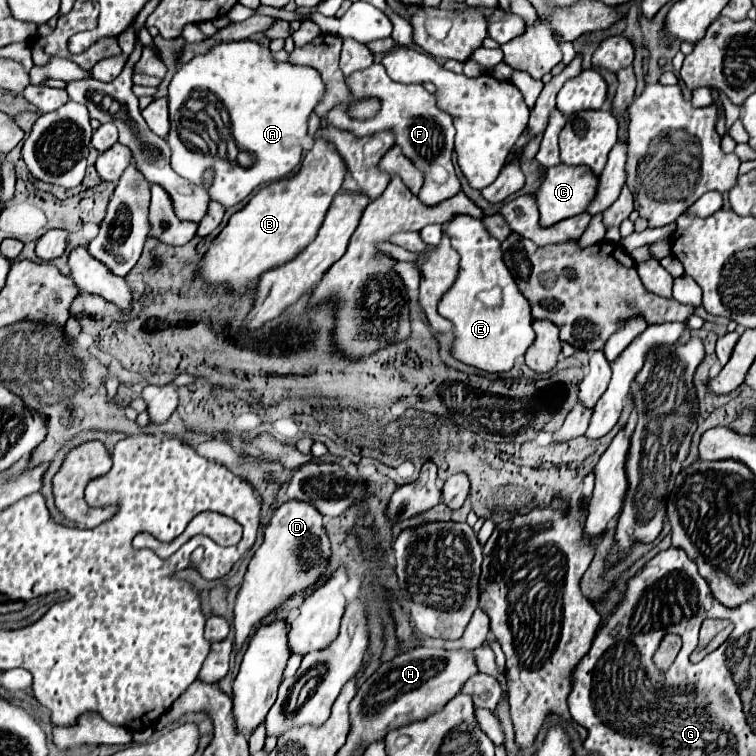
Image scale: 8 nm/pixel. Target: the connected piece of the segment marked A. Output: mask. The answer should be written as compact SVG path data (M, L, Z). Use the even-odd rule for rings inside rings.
M257 42L219 44L211 52L195 56L191 62L183 64L168 86L171 132L167 142L173 152L171 166L177 170L177 174L195 184L201 182L203 172L213 170L215 178L209 194L225 208L231 208L247 198L257 186L281 180L301 162L301 140L307 134L307 118L323 94L323 80L319 72L309 66L293 66L289 62L277 64L271 58L271 50L267 46L259 46ZM195 90L213 92L225 104L237 148L253 156L253 164L249 168L243 168L228 158L189 149L181 140L178 131L181 119L179 110Z

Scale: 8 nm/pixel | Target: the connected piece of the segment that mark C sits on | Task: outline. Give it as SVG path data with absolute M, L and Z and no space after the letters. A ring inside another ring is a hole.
M559 164L559 166L547 168L545 178L543 178L543 182L541 182L541 186L535 194L541 228L543 226L549 228L549 226L557 224L559 220L565 220L565 218L571 218L571 216L577 216L577 214L585 212L585 208L593 200L595 192L597 192L597 176L593 176L591 170L585 168L585 166Z

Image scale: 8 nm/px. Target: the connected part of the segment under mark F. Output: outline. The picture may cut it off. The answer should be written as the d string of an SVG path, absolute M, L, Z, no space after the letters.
M371 64L365 70L353 72L345 76L345 82L353 92L353 100L377 98L381 102L381 108L377 116L373 116L373 120L353 120L353 116L345 112L347 104L337 104L337 108L329 112L327 122L337 128L353 132L355 136L371 136L381 130L393 130L397 138L397 146L425 174L425 186L419 192L419 200L425 206L433 206L433 204L441 204L441 200L455 196L459 192L459 180L455 176L453 162L451 162L455 126L453 126L453 116L437 108L435 96L429 94L421 84L393 82L381 64Z

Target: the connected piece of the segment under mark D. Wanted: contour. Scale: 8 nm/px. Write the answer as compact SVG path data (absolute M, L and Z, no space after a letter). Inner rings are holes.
M289 500L275 510L265 528L265 540L249 562L243 586L235 600L235 648L241 648L257 622L261 622L275 606L285 602L293 592L305 590L317 582L327 568L329 552L331 546L323 528L323 516L313 504Z

